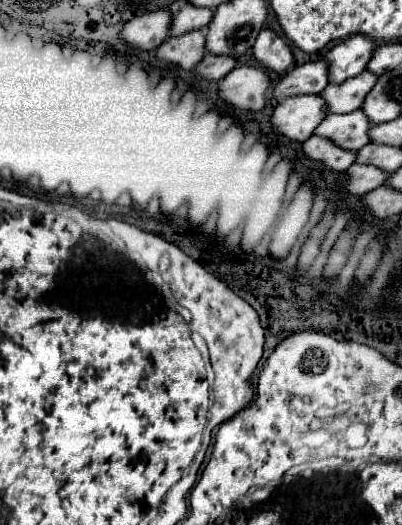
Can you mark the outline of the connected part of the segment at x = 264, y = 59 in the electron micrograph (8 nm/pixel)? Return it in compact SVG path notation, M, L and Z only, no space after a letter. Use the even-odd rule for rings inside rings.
M263 28L253 46L253 54L263 68L273 72L285 72L293 64L293 52L285 38L281 38L275 30Z

